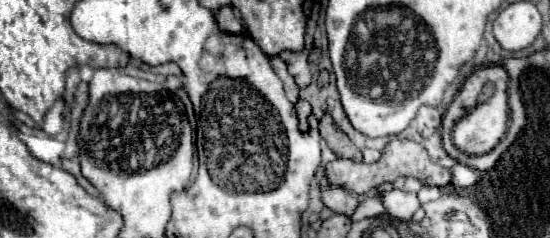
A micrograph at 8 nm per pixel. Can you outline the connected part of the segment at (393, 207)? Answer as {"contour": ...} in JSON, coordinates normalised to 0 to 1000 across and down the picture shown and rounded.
{"contour":[[[709,798],[709,807],[691,807],[687,815],[691,849],[698,857],[702,891],[724,924],[745,933],[749,899],[764,874],[764,849],[756,815],[738,815],[731,798]]]}

